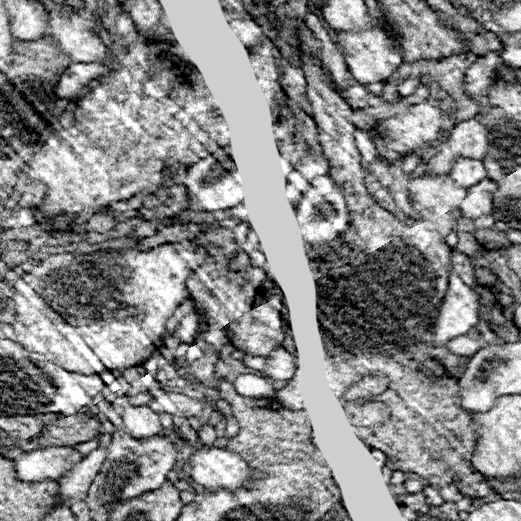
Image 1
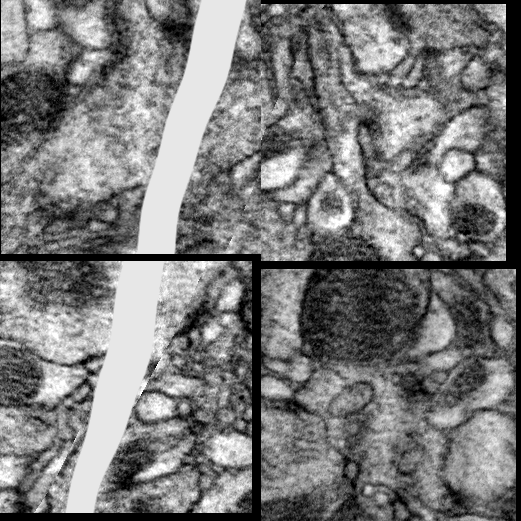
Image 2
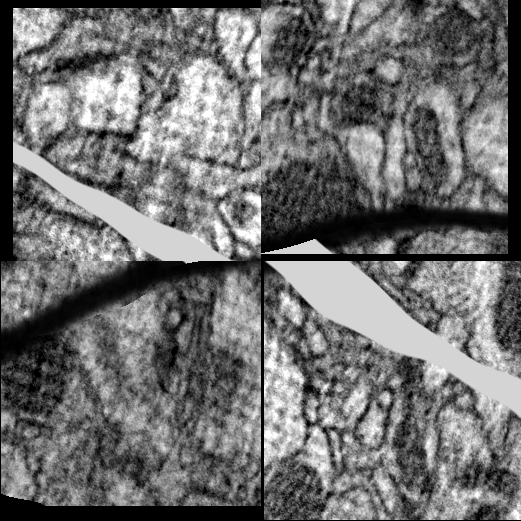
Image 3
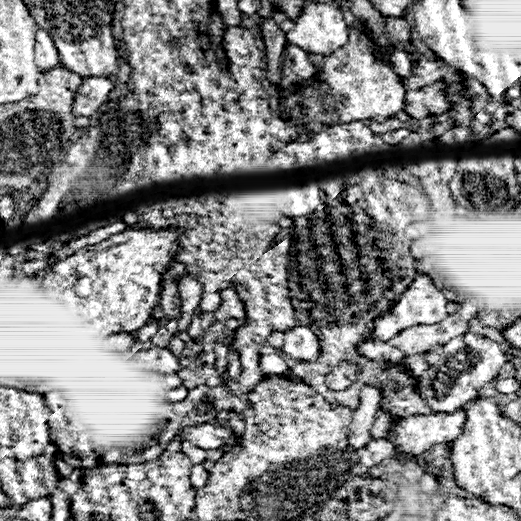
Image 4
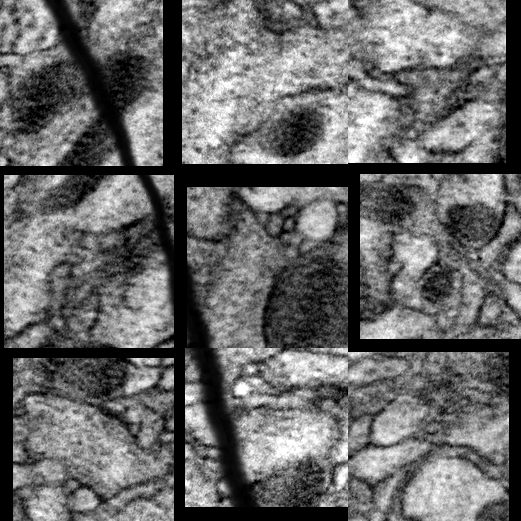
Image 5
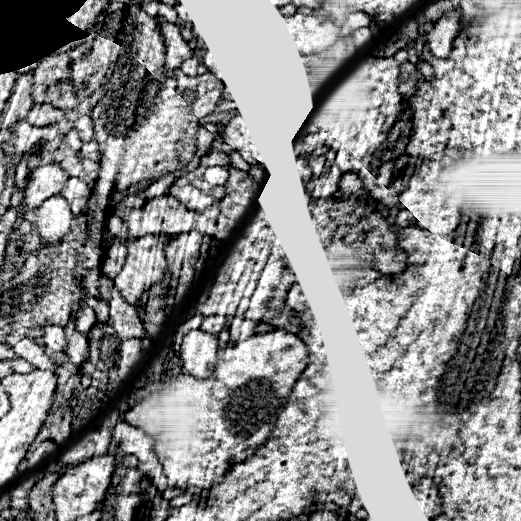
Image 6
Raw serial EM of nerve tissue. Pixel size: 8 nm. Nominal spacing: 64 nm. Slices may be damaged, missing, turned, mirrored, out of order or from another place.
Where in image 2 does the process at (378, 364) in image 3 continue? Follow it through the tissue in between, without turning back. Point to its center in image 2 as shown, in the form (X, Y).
(201, 404)

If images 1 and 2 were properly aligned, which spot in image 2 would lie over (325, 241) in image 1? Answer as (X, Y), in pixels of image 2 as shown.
(336, 237)

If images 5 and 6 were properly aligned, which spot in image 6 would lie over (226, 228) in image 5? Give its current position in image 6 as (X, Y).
(296, 298)

